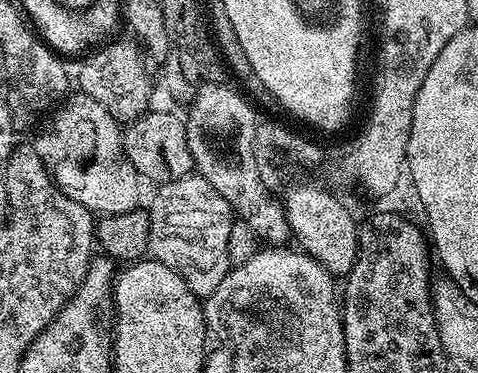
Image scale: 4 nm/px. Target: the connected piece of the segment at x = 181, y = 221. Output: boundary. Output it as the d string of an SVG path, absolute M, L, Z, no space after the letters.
M198 173L162 184L151 199L149 214L149 255L161 265L169 265L189 285L193 294L206 297L225 281L232 264L229 261L229 229L233 212L229 201Z

